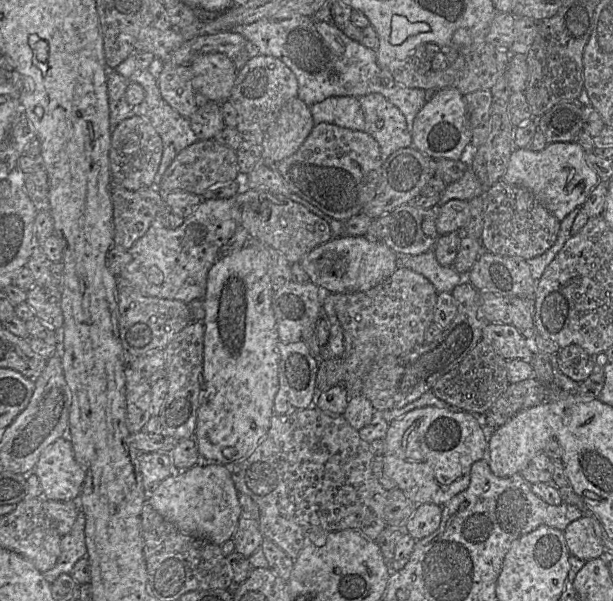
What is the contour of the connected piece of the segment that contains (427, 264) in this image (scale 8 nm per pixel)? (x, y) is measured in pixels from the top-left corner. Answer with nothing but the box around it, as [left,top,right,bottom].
[398,250,461,293]

